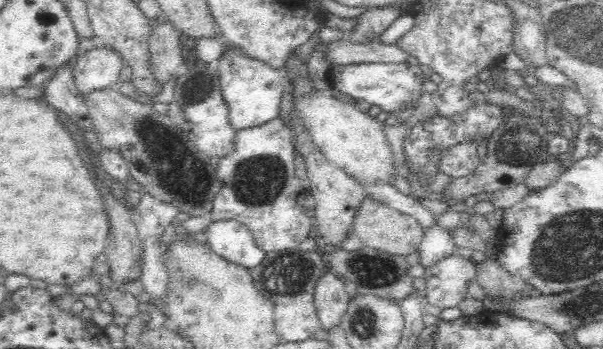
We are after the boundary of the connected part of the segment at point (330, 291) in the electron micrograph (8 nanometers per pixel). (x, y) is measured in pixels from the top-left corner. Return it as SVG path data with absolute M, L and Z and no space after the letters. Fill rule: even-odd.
M326 268L322 277L316 281L313 301L323 330L341 325L342 316L346 314L351 298L345 289L344 278L338 277Z

